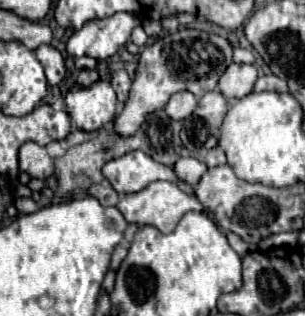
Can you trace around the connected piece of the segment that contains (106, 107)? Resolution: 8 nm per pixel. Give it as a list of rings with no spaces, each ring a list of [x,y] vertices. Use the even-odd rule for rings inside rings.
[[[96,81],[90,87],[74,87],[66,95],[70,119],[84,131],[98,131],[116,117],[116,93],[110,83]]]

